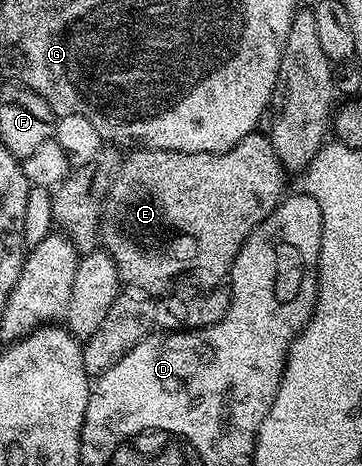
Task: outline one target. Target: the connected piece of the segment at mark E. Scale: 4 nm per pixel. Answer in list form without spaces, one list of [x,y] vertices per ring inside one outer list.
[[[263,132],[250,134],[245,136],[245,140],[233,144],[233,148],[229,148],[223,154],[190,154],[189,152],[177,152],[176,150],[153,150],[150,148],[135,148],[132,150],[135,151],[124,162],[122,159],[118,163],[117,169],[106,187],[105,201],[101,207],[99,220],[98,245],[106,250],[113,260],[113,264],[117,266],[120,283],[124,287],[136,286],[141,288],[146,294],[152,296],[162,296],[172,293],[173,288],[178,287],[175,285],[186,274],[191,274],[193,281],[200,282],[200,287],[222,287],[228,281],[231,265],[235,263],[237,252],[241,252],[241,244],[245,244],[245,240],[251,235],[253,228],[257,228],[257,224],[264,222],[278,208],[285,197],[285,191],[283,191],[285,171],[277,152],[273,148],[270,137]]]

